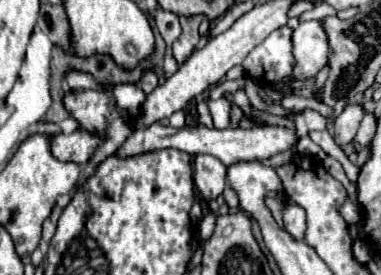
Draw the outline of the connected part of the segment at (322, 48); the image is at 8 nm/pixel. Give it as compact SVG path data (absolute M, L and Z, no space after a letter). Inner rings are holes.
M320 20L300 22L292 34L296 78L312 78L328 62L328 38L324 36L324 26Z

